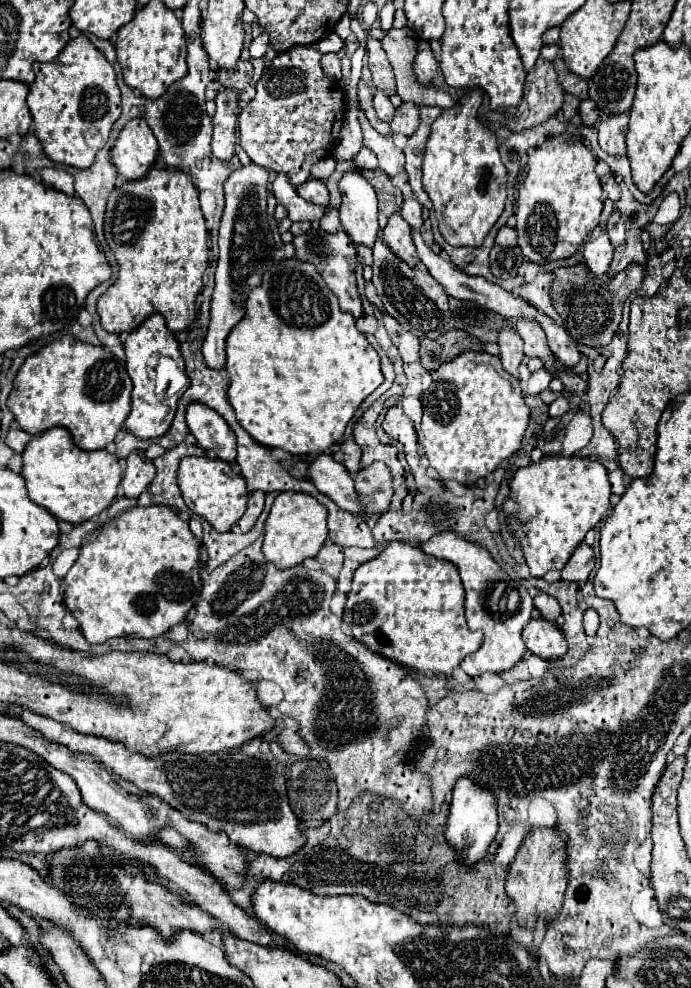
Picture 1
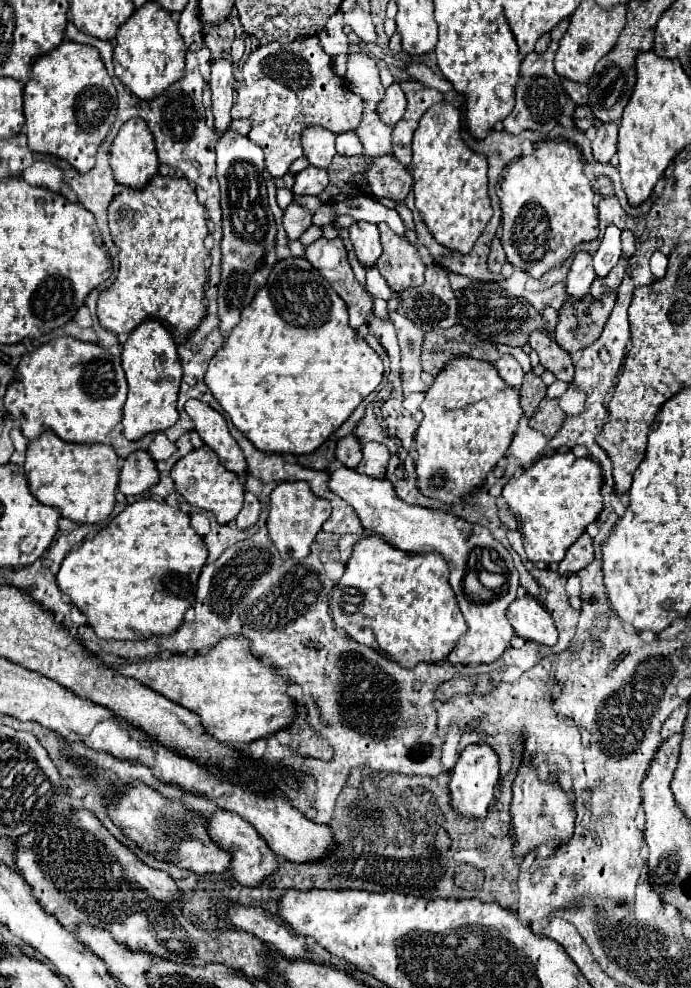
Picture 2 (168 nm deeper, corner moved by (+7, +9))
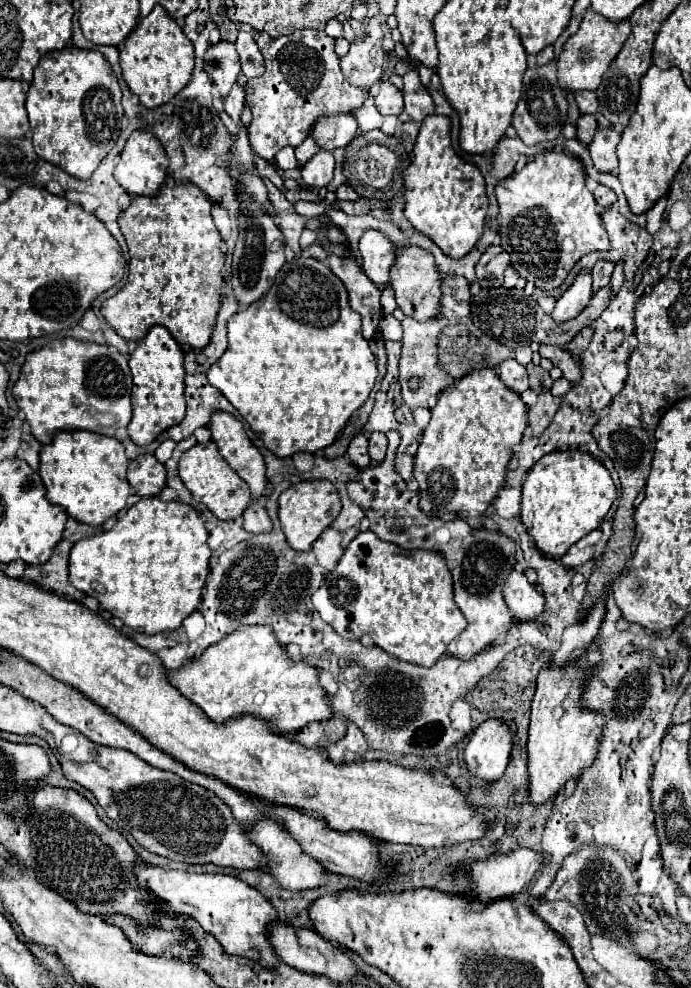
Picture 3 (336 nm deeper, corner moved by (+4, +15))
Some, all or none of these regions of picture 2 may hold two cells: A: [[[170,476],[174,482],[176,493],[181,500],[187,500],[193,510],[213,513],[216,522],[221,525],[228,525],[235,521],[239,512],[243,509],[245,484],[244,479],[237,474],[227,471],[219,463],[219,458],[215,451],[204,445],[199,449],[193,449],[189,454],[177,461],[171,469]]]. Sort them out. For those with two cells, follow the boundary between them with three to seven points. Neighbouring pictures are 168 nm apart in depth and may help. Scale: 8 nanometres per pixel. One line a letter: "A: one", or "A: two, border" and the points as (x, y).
A: one

